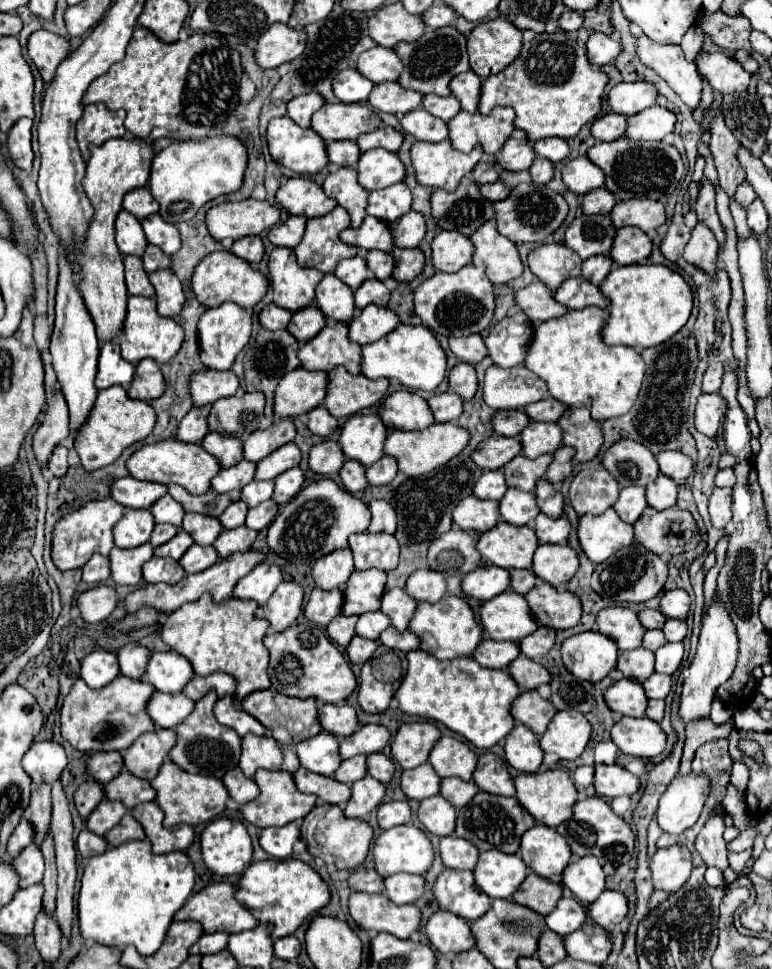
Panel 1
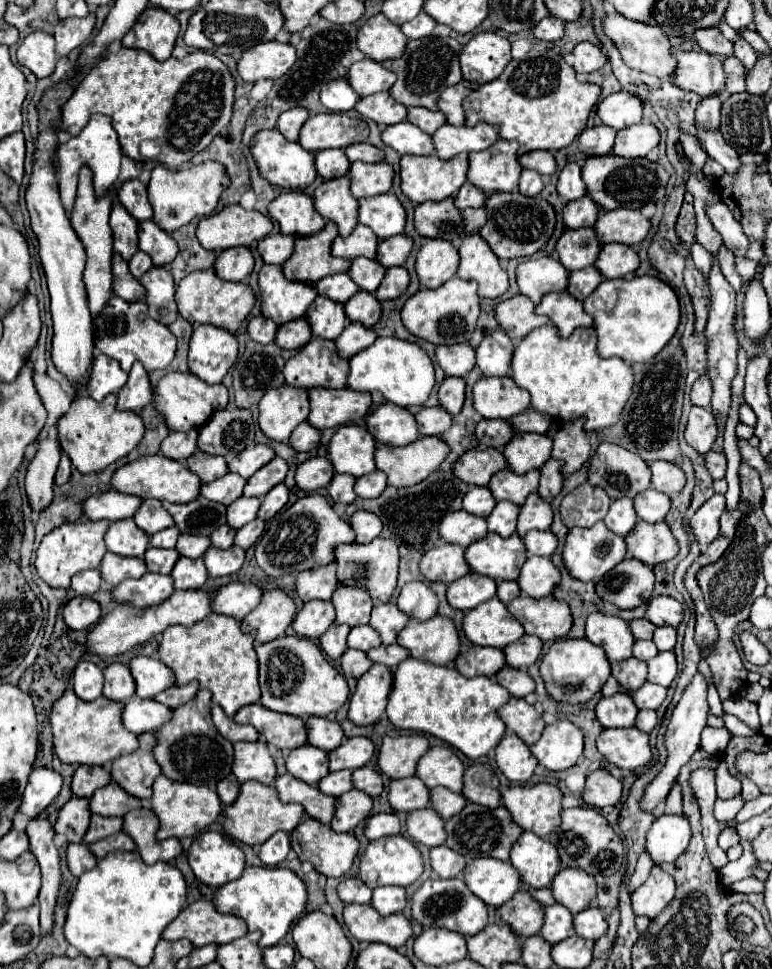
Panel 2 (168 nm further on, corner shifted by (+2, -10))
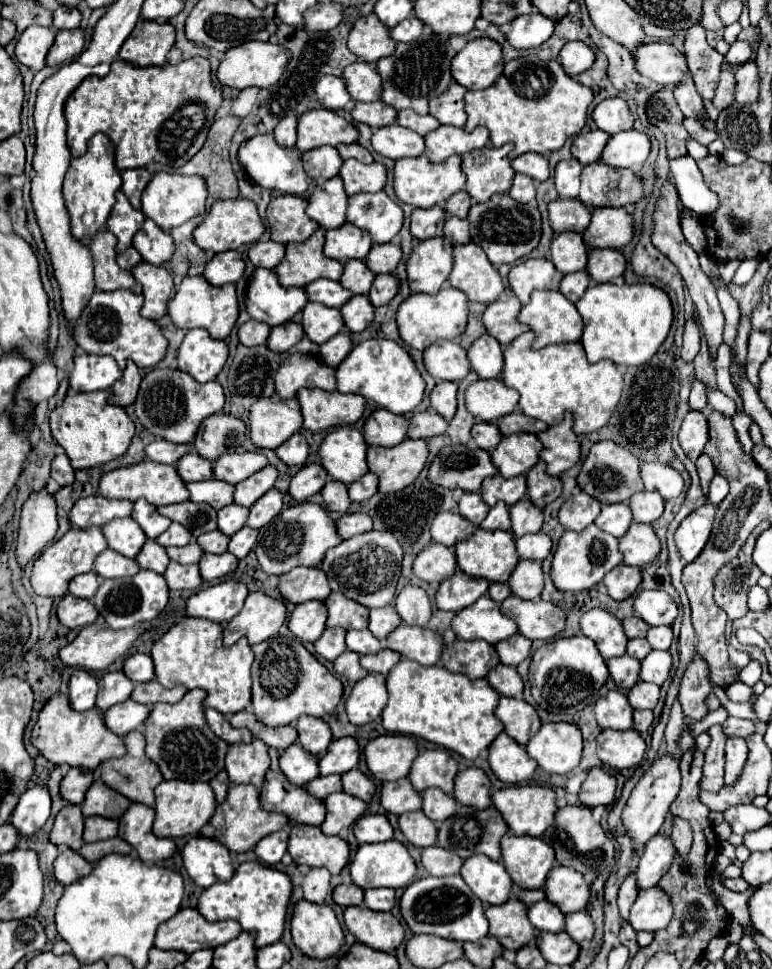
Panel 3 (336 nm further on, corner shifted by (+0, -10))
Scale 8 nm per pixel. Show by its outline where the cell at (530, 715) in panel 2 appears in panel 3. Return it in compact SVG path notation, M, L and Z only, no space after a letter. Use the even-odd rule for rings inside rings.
M500 697L500 705L496 707L496 717L504 723L504 731L522 747L536 735L540 729L540 719L536 709L522 699Z

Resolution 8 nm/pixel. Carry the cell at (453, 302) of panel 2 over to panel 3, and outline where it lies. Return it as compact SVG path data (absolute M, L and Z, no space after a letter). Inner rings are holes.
M442 287L434 295L414 293L398 307L396 313L396 323L402 341L420 351L430 347L438 339L458 341L466 329L466 321L468 321L468 297L454 287Z

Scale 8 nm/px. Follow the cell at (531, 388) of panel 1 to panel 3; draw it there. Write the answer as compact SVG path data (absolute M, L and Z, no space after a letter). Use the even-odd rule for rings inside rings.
M478 379L466 389L466 409L480 421L496 421L518 409L518 393L504 387L500 379Z

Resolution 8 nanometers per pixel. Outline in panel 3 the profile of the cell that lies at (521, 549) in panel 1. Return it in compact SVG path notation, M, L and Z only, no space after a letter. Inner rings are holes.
M476 529L474 535L456 543L458 567L470 577L506 583L518 563L510 531Z

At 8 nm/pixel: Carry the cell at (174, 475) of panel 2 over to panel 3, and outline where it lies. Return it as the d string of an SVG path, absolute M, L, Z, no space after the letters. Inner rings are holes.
M142 461L130 467L122 467L122 469L114 469L102 475L100 483L98 483L98 495L102 497L120 497L120 499L128 499L128 501L136 501L136 499L146 499L150 505L160 507L160 505L172 505L172 503L180 503L188 499L188 489L184 485L184 481L180 479L180 475L176 473L176 469L172 465L162 465L162 463L154 463L154 461Z

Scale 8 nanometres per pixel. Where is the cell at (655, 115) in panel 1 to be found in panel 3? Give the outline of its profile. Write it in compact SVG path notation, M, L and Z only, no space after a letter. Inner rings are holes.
M622 131L620 135L612 135L604 155L600 161L612 165L612 167L636 167L646 161L650 153L650 139L640 131Z

